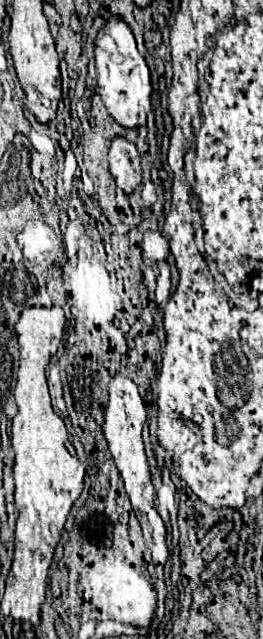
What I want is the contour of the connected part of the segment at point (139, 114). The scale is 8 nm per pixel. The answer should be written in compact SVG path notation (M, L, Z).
M112 17L96 37L96 71L98 71L98 95L102 97L110 117L126 129L146 125L152 89L150 69L136 49L136 41L130 27L118 17Z

